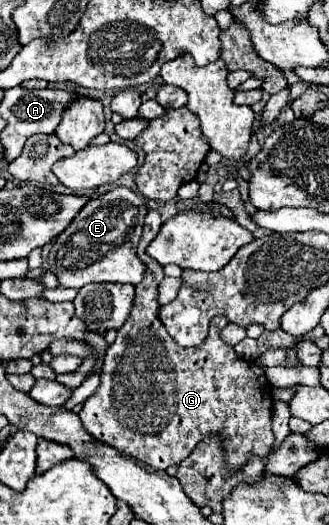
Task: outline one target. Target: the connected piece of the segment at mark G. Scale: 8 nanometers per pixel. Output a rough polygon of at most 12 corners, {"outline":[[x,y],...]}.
{"outline":[[147,266],[79,418],[165,470],[209,434],[229,468],[275,442],[263,368],[221,340],[177,346]]}

